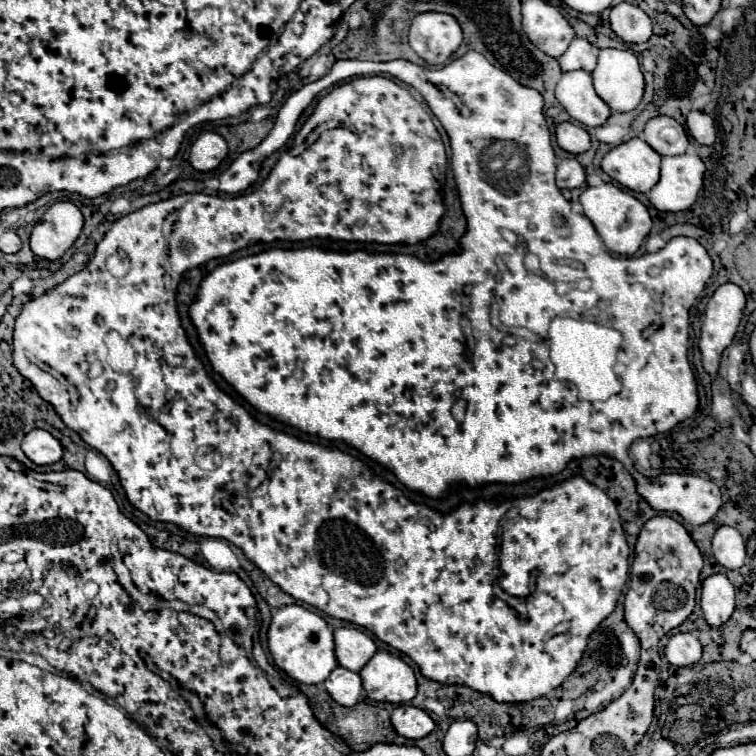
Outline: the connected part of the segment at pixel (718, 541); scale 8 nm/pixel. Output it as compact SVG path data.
M719 527L713 535L713 555L725 569L739 569L745 565L745 541L733 527Z

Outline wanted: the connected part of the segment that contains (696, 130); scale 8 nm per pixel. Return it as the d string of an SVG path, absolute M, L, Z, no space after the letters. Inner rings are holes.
M689 111L687 129L699 145L713 145L715 143L715 123L707 113Z

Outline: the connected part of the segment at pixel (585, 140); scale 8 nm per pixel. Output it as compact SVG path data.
M559 123L555 129L555 139L563 151L573 153L573 155L585 153L591 147L589 133L583 127L573 125L573 123Z

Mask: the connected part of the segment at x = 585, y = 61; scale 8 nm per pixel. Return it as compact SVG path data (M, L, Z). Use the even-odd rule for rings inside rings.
M577 37L571 41L567 51L557 61L561 65L561 71L565 71L565 73L577 71L577 69L585 69L591 73L597 65L597 55L599 55L599 49L595 45Z

